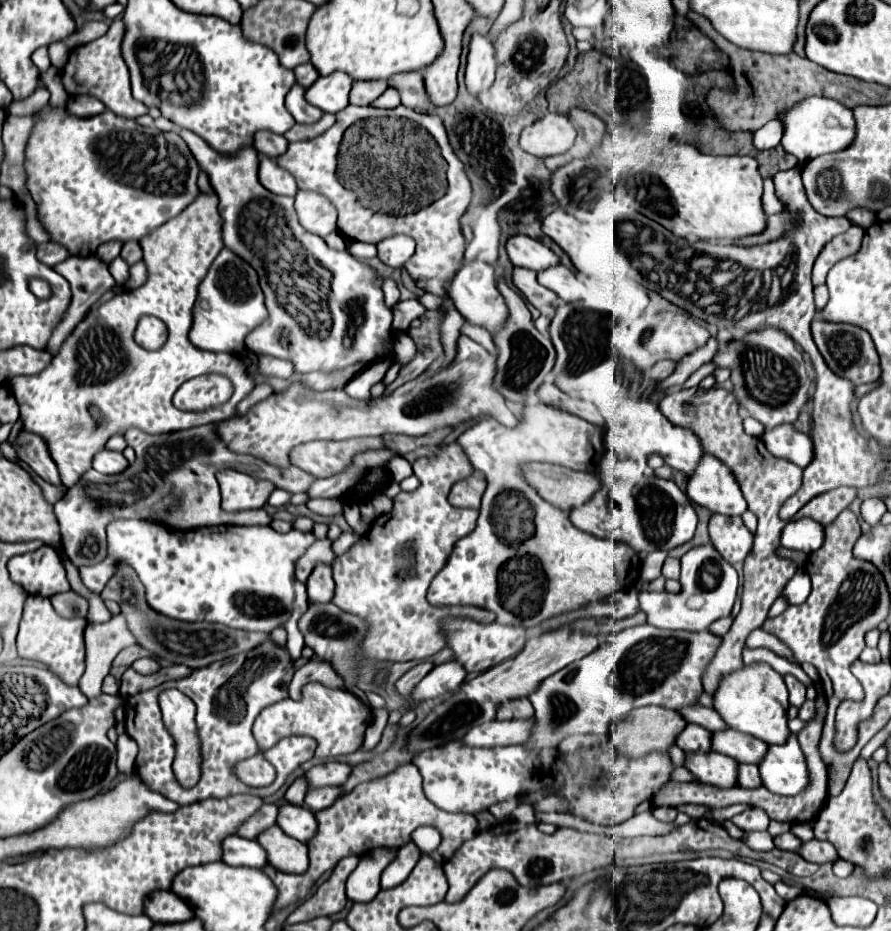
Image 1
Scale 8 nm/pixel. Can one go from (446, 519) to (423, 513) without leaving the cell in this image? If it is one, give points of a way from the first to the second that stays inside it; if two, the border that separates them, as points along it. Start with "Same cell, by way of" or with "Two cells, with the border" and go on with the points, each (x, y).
Same cell, by way of (441, 515)

